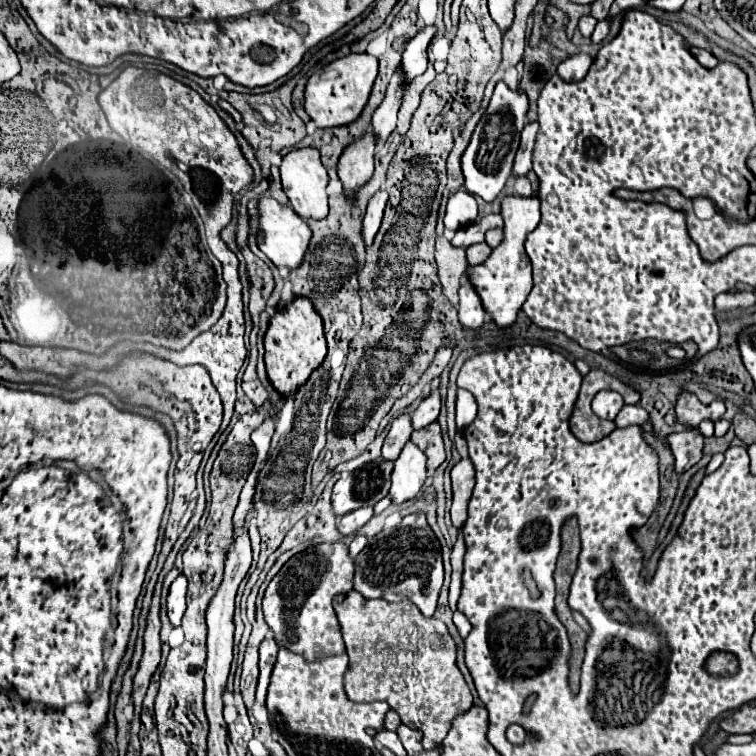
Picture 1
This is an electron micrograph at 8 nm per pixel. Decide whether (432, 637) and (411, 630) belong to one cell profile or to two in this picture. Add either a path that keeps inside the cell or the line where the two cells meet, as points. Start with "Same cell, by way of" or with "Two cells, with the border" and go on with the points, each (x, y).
Same cell, by way of (419, 637)

